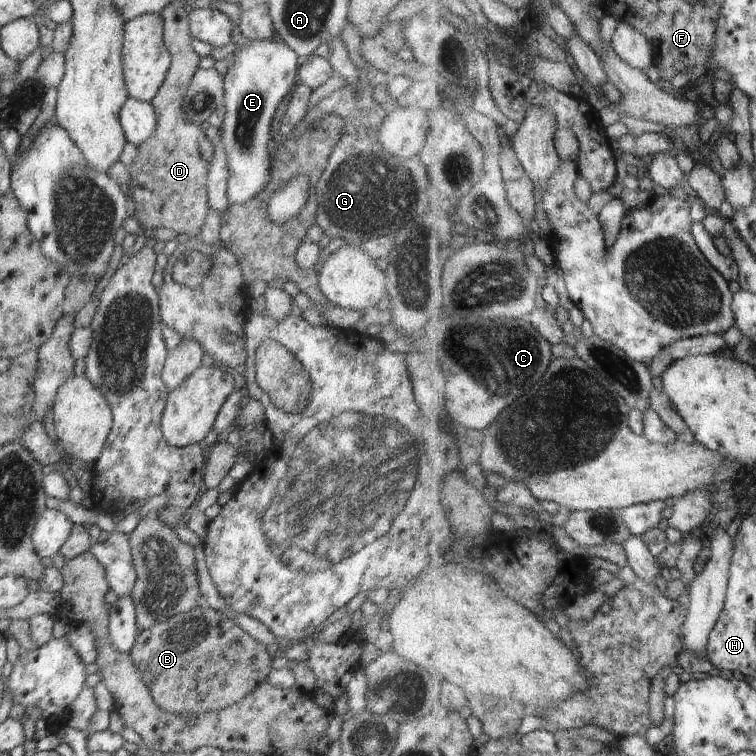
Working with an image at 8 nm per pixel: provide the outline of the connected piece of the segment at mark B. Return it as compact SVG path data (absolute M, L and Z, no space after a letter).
M196 607L164 619L141 632L135 641L129 655L154 702L178 716L224 709L265 683L273 669L265 644L210 607Z

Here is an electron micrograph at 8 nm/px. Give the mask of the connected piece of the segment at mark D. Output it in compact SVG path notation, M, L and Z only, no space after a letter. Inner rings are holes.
M176 2L166 6L159 16L163 21L163 42L171 57L171 66L166 74L163 86L150 102L154 108L157 126L154 136L146 140L139 148L136 163L128 167L131 179L128 180L129 194L133 198L131 215L139 222L142 229L150 235L157 228L168 228L177 234L185 234L189 239L201 238L202 226L208 216L207 180L208 167L213 158L213 145L204 132L204 127L195 126L187 121L183 114L183 99L192 78L199 70L200 56L191 46L187 10Z

